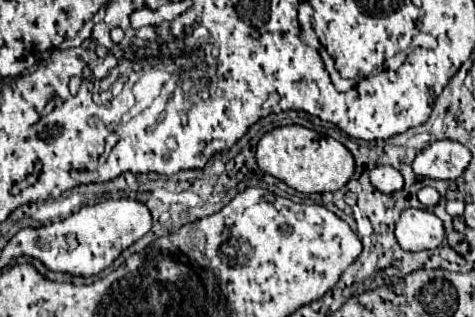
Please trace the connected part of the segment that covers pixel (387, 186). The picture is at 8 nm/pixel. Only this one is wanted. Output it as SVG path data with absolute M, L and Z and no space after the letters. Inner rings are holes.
M379 165L369 173L369 181L371 185L381 191L381 193L393 193L399 191L403 187L403 177L397 169L389 167L389 165Z

